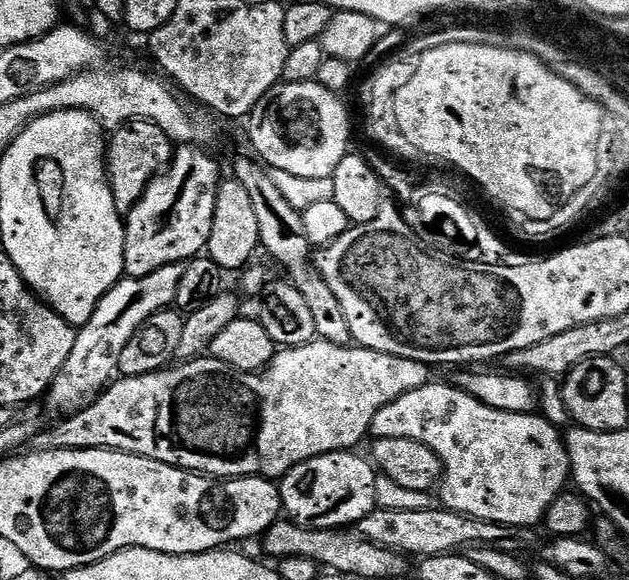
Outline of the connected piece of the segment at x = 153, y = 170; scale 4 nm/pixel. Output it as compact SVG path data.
M130 121L109 134L106 171L119 213L129 213L130 208L144 195L148 183L170 164L175 148L175 142L151 121Z

